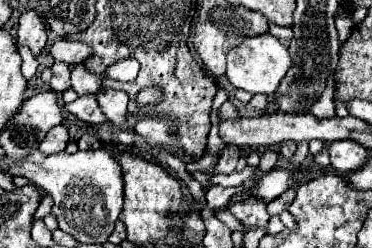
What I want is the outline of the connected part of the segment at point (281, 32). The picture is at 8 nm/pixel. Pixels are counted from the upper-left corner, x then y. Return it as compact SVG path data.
M269 24L269 34L277 36L285 46L289 46L291 38L293 38L293 30L285 28L285 26L277 26L277 24Z

